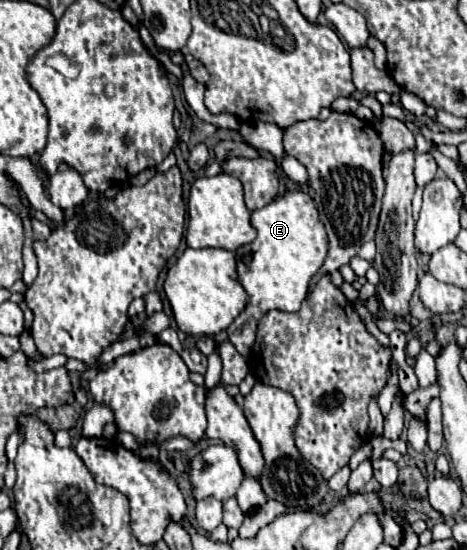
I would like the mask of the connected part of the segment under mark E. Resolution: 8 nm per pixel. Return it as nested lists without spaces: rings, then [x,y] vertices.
[[[289,191],[281,199],[255,209],[251,213],[251,225],[257,237],[235,251],[237,279],[245,289],[249,301],[239,317],[227,327],[227,339],[241,355],[249,355],[255,343],[255,331],[259,319],[271,311],[297,311],[307,297],[307,285],[319,271],[327,257],[327,235],[319,221],[313,199],[303,191]]]

